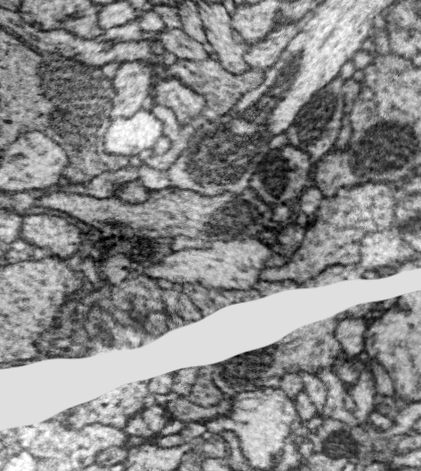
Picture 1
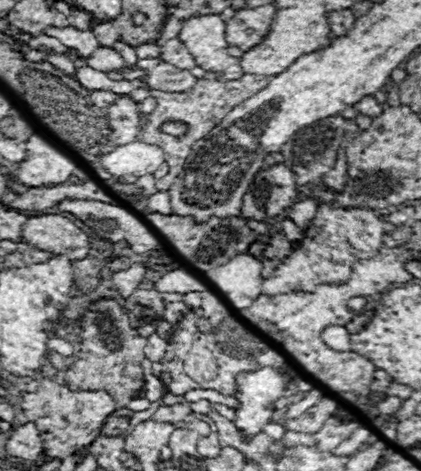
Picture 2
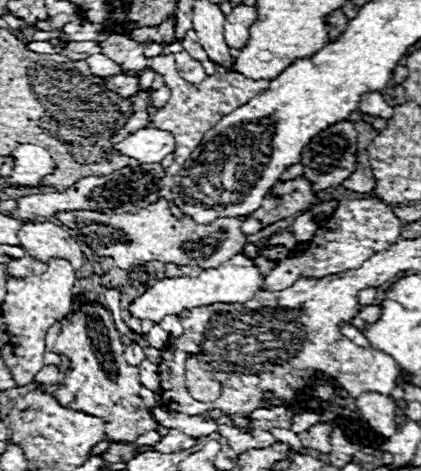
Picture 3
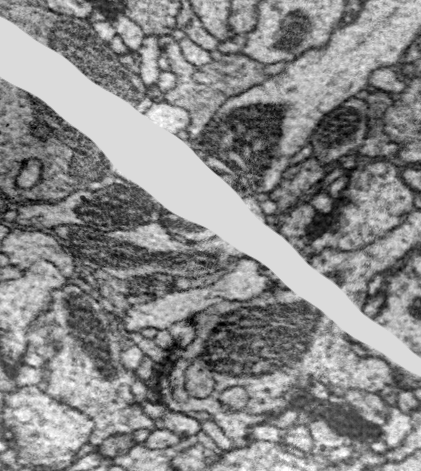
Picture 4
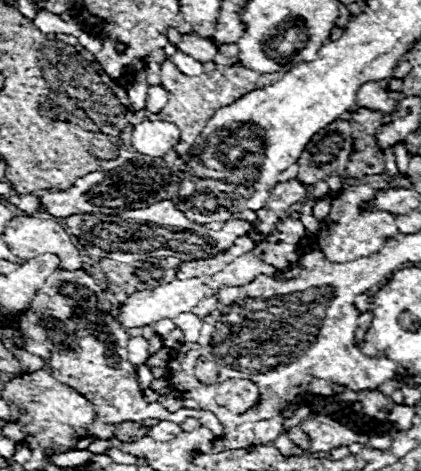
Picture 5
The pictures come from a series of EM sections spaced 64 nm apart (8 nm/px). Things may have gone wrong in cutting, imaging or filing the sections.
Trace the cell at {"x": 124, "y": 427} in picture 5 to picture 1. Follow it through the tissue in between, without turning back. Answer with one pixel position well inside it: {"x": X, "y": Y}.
{"x": 105, "y": 458}

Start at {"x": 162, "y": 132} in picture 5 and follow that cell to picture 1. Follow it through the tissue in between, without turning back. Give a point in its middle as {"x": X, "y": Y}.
{"x": 131, "y": 137}

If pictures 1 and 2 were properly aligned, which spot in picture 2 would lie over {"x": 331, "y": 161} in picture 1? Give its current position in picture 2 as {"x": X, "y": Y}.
{"x": 320, "y": 187}

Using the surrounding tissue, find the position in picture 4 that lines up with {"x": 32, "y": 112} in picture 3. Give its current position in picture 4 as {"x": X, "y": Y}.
{"x": 28, "y": 119}

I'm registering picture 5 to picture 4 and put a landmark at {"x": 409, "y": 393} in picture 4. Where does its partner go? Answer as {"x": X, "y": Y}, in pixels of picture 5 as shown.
{"x": 412, "y": 389}

